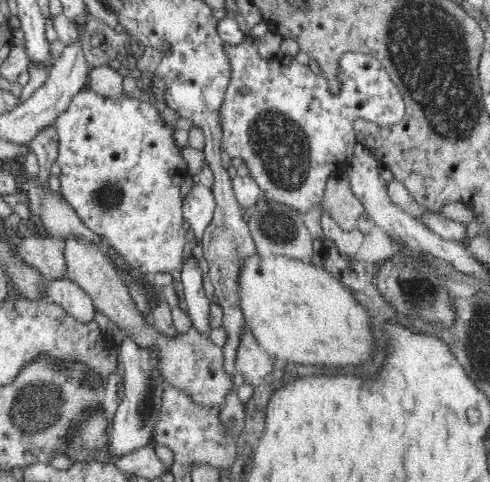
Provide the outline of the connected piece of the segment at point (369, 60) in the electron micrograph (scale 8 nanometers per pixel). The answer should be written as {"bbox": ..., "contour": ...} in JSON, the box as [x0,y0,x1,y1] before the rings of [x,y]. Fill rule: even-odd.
{"bbox":[220,34,406,213],"contour":[[[249,34],[245,36],[242,43],[232,46],[229,43],[224,42],[224,52],[230,60],[230,83],[227,88],[226,100],[223,102],[220,110],[220,126],[223,128],[221,147],[230,156],[230,158],[240,158],[244,161],[244,164],[249,170],[250,175],[261,189],[261,195],[266,199],[271,207],[275,206],[281,208],[282,205],[290,206],[294,210],[302,213],[306,213],[309,209],[317,207],[323,200],[325,194],[325,187],[328,179],[338,174],[345,174],[350,167],[350,161],[352,160],[353,153],[355,151],[354,145],[356,145],[356,138],[354,132],[354,119],[365,119],[366,121],[377,122],[382,126],[392,126],[392,123],[398,123],[401,119],[404,119],[406,115],[406,107],[401,97],[401,93],[395,87],[395,83],[391,80],[389,73],[385,67],[370,55],[366,55],[361,52],[349,52],[343,57],[340,57],[338,61],[338,81],[340,82],[340,93],[334,96],[329,91],[327,79],[321,74],[313,73],[308,65],[299,64],[291,56],[279,55],[272,59],[262,59],[258,53],[257,43],[255,39],[251,38]],[[246,87],[250,89],[249,93],[242,93],[240,89]]]}

